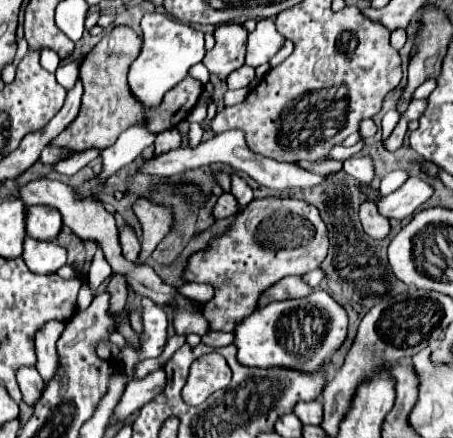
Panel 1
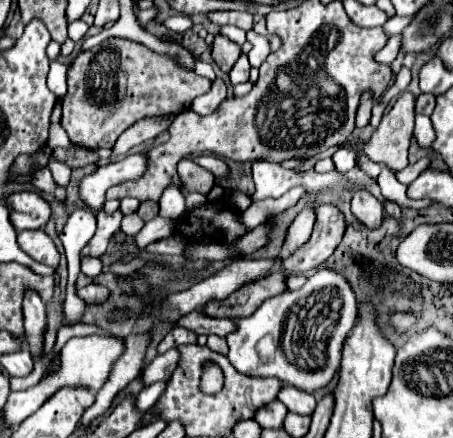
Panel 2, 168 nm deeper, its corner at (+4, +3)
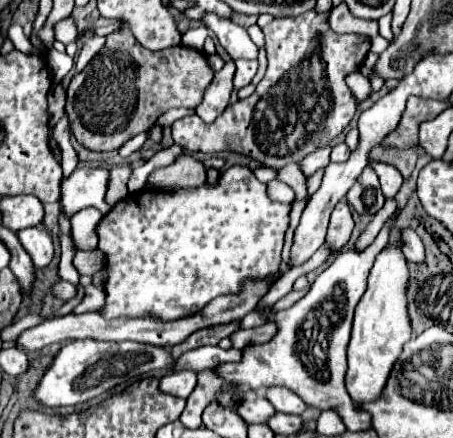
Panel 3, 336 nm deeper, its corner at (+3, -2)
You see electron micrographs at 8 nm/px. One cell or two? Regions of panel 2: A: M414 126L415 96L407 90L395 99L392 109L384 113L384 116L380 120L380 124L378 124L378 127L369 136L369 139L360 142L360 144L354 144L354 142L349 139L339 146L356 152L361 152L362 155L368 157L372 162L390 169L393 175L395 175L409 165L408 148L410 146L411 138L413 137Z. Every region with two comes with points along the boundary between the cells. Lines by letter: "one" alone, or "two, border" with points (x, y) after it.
A: one

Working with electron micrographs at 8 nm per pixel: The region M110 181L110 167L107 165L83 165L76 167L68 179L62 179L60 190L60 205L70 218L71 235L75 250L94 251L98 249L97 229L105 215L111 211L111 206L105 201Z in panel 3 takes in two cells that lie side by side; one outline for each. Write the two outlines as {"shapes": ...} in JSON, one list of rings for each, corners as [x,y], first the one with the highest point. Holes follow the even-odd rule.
{"shapes":[[[[83,165],[76,167],[68,179],[62,179],[60,205],[68,218],[86,208],[98,209],[104,216],[111,211],[105,201],[110,181],[107,165]]],[[[86,208],[70,218],[71,235],[75,250],[94,251],[98,249],[97,229],[104,215],[95,208]]]]}

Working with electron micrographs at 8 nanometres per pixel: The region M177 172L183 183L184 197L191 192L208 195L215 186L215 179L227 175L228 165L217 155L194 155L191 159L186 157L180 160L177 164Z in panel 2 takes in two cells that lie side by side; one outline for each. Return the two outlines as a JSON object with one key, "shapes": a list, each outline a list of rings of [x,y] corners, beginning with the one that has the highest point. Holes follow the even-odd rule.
{"shapes":[[[[213,154],[194,155],[191,158],[192,162],[198,166],[212,172],[216,178],[225,177],[228,173],[228,165],[223,162],[221,157]]],[[[188,157],[178,162],[177,172],[183,183],[182,192],[184,197],[191,194],[191,192],[208,195],[208,192],[215,186],[215,176],[212,172],[198,166]]]]}

